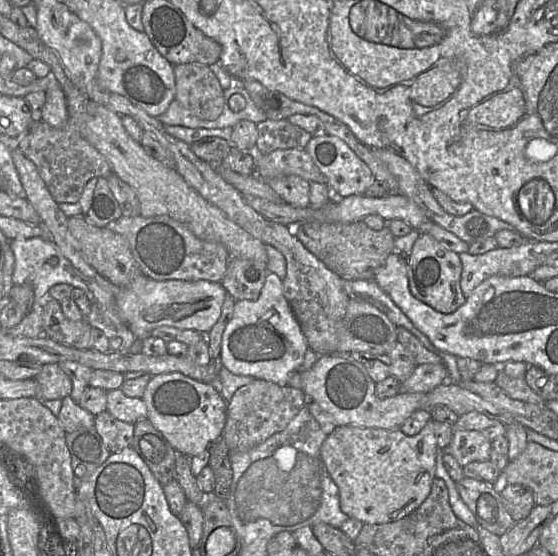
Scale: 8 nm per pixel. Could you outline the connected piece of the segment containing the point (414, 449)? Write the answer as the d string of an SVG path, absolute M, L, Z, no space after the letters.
M431 419L424 428L414 436L404 434L400 428L383 429L383 428L365 428L351 425L337 426L333 432L327 435L320 447L321 459L332 480L338 486L339 500L341 510L349 516L361 521L363 524L384 524L404 518L416 510L429 496L432 483L435 478L435 467L437 457L437 439L433 430L433 420Z

